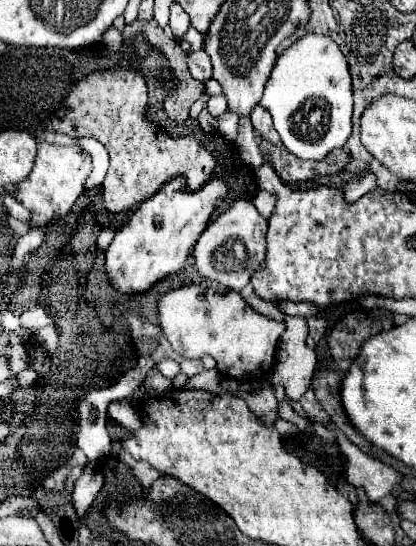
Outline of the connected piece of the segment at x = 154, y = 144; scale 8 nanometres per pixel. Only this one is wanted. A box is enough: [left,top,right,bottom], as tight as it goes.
[53,65,215,213]

